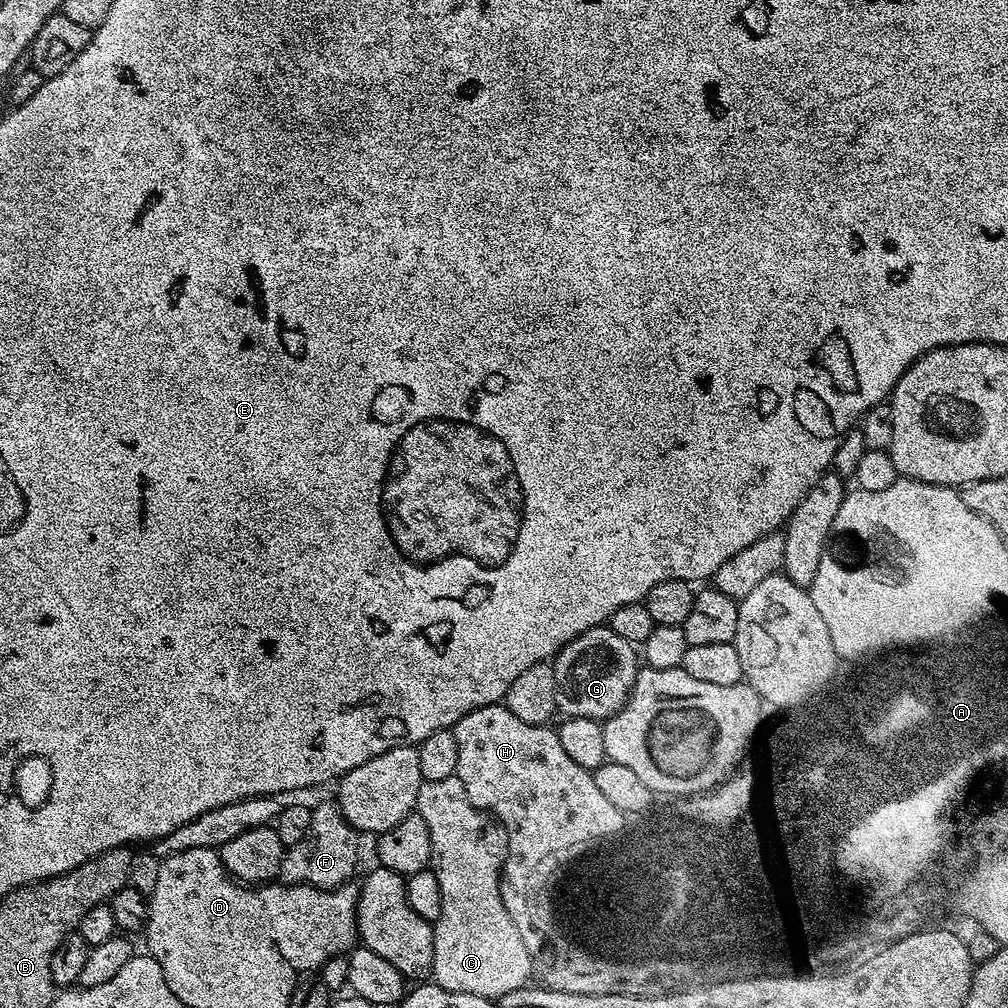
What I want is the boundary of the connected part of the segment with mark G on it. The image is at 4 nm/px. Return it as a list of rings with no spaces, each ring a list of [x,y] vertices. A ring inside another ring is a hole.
[[[601,626],[586,630],[581,636],[570,641],[561,652],[557,652],[554,657],[554,667],[556,686],[562,686],[564,690],[562,707],[559,711],[565,717],[590,718],[603,722],[628,703],[642,664],[638,659],[637,645],[626,642],[626,638],[618,638],[618,634],[614,634],[612,628]],[[574,686],[576,686],[576,700],[574,700]]]

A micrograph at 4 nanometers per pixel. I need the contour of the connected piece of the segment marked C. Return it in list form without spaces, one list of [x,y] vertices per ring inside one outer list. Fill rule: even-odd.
[[[456,777],[442,778],[442,782],[425,780],[418,790],[415,811],[430,826],[432,859],[438,884],[442,886],[442,914],[434,921],[434,962],[431,979],[440,988],[462,994],[478,994],[499,998],[529,983],[533,953],[528,952],[518,926],[503,905],[500,893],[502,852],[492,848],[492,836],[484,825],[485,813],[473,806],[466,794],[466,786]]]

